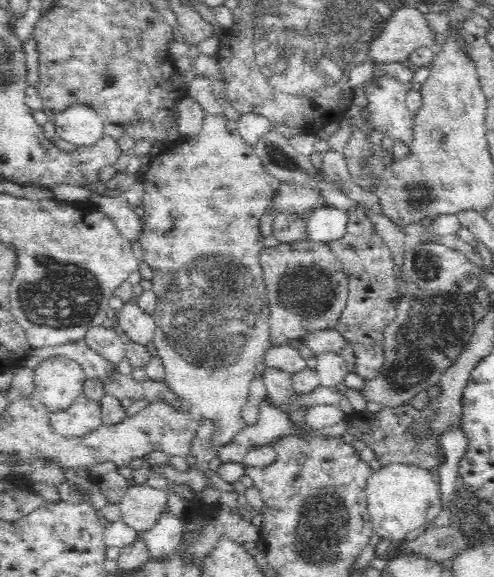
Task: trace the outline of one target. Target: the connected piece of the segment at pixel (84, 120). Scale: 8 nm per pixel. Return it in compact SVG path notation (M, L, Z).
M75 105L51 116L55 123L56 136L69 141L71 145L93 145L103 137L103 119L85 105Z

